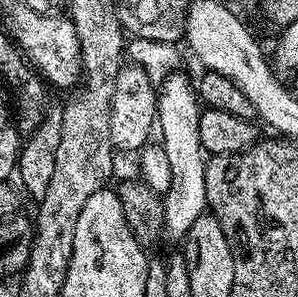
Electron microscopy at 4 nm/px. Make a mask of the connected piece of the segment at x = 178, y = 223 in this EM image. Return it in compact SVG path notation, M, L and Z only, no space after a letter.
M173 72L163 79L161 88L158 90L156 101L156 117L158 119L158 136L166 152L166 157L170 162L170 173L173 179L170 180L168 193L163 195L164 200L164 238L176 238L182 240L194 228L194 220L198 220L207 210L208 201L206 200L206 180L204 179L204 164L206 161L206 151L200 146L198 136L198 120L200 119L201 103L194 89L193 83L188 83L188 78L181 72Z

